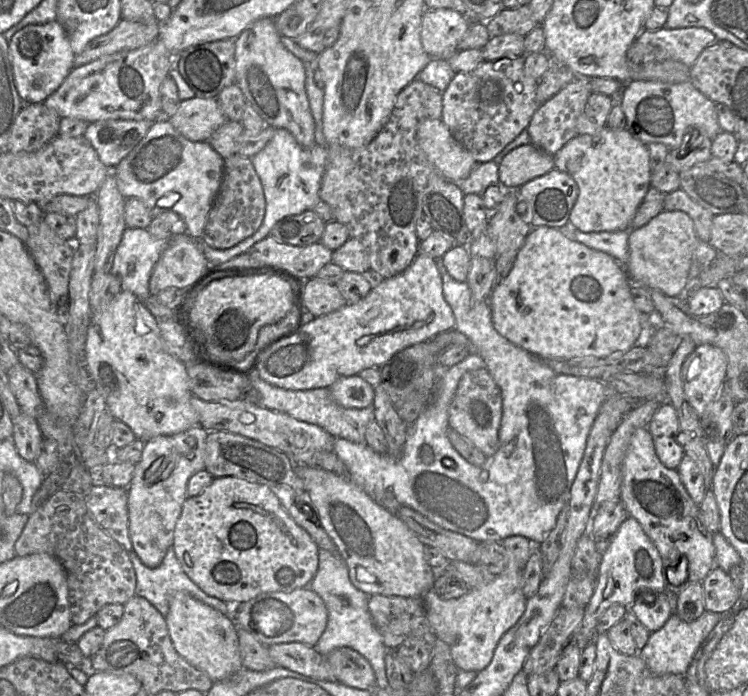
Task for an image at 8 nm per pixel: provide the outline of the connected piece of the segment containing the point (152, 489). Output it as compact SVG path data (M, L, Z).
M195 426L177 434L155 436L145 442L127 491L133 550L149 568L158 567L168 549L173 547L174 530L187 498L188 481L205 467L207 435L208 431Z

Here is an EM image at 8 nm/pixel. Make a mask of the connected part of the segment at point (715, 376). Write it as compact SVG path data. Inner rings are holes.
M702 344L689 355L681 369L687 401L702 416L726 379L728 360L718 347Z

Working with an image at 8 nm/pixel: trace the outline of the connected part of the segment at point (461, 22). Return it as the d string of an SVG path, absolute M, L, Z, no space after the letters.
M427 9L422 19L422 44L432 60L449 60L467 33L470 21L451 9Z

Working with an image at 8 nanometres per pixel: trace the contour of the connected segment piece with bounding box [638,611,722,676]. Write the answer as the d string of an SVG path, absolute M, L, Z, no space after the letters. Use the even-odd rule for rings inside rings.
M705 611L695 621L685 622L673 613L662 628L650 634L646 645L638 651L638 655L654 675L675 674L683 676L697 651L721 617L722 614Z

